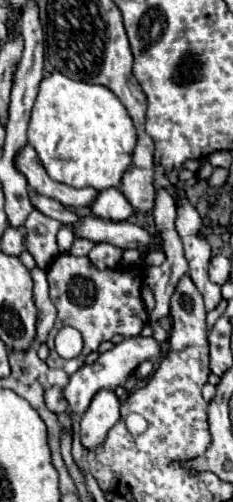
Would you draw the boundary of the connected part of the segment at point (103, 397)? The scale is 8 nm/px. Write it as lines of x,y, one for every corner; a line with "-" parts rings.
100,390
80,420
80,440
86,448
98,448
108,430
120,420
120,400
112,390

